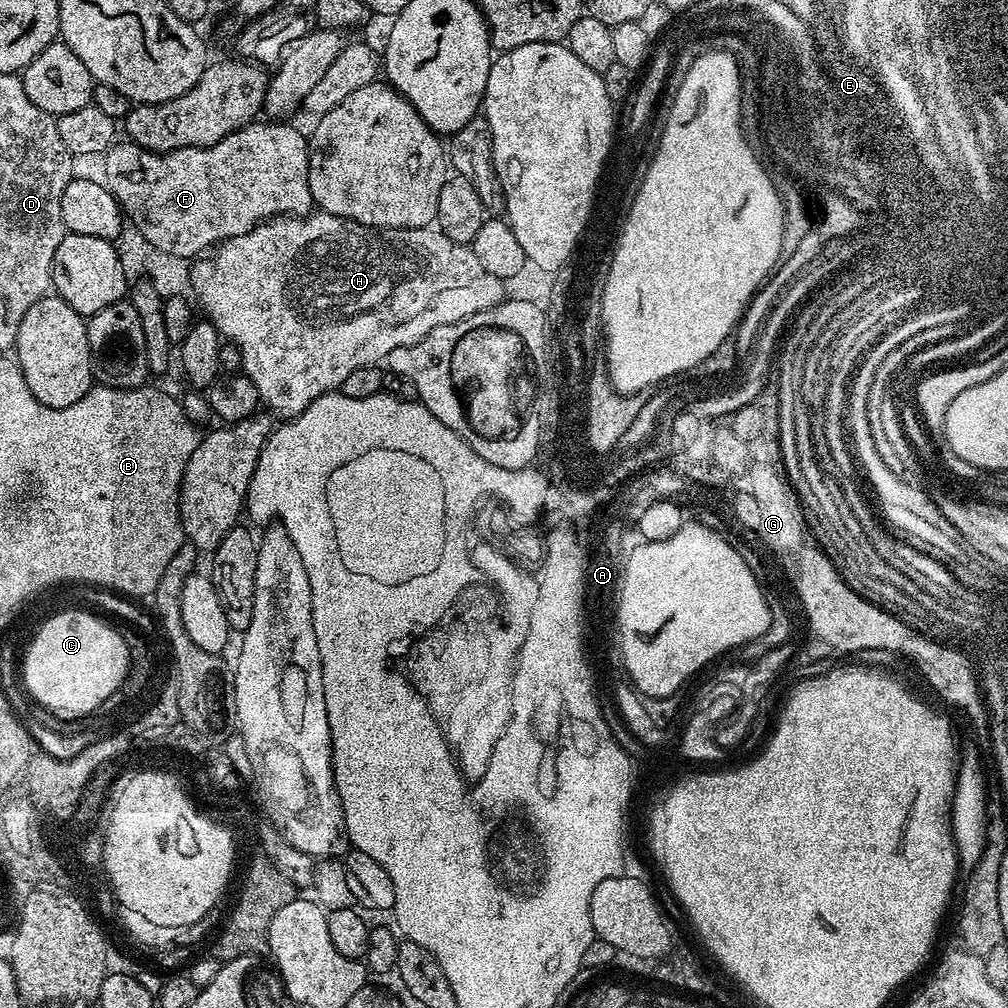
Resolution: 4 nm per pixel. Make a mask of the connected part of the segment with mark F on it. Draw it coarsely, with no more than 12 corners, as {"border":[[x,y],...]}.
{"border":[[253,122],[205,148],[113,143],[106,187],[191,261],[313,211],[308,141]]}

